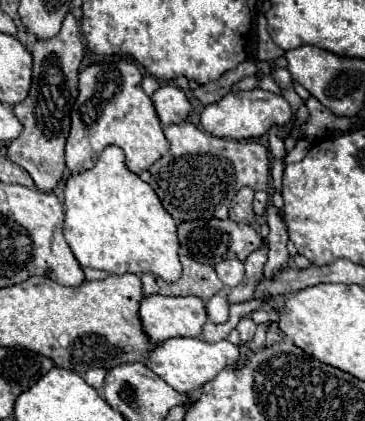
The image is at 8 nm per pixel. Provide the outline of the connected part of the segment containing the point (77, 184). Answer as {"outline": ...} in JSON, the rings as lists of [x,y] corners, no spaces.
{"outline":[[[107,146],[93,168],[71,174],[63,192],[63,236],[81,266],[109,274],[149,272],[167,282],[181,276],[177,224],[165,212],[155,190],[127,168],[119,146]]]}

